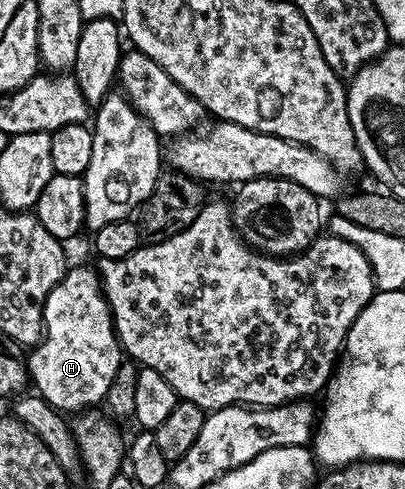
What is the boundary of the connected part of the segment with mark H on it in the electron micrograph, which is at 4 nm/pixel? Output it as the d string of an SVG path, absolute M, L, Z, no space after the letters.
M79 265L68 268L67 274L49 291L43 308L43 339L34 346L33 355L26 358L30 380L36 385L38 396L44 397L53 408L67 415L98 406L104 400L121 362L121 346L115 335L111 308L103 295L99 274L94 268Z

